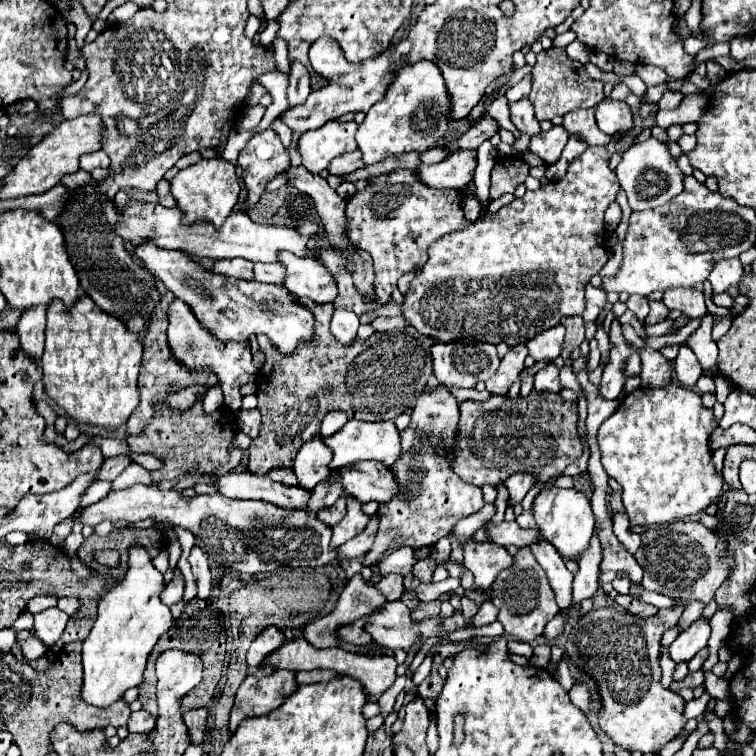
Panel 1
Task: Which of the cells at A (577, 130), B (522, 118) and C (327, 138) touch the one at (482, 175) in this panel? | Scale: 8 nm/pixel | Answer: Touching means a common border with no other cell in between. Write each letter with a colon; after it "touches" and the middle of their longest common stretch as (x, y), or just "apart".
A: apart
B: apart
C: apart

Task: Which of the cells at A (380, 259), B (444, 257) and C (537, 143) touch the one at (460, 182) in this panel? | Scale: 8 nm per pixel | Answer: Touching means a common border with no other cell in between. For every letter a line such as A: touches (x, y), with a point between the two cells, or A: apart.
A: touches (434, 187)
B: apart
C: apart

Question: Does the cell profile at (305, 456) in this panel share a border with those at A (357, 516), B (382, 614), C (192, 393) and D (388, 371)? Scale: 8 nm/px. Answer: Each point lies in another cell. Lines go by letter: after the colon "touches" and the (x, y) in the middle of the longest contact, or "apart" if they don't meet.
A: apart
B: apart
C: apart
D: touches (302, 445)

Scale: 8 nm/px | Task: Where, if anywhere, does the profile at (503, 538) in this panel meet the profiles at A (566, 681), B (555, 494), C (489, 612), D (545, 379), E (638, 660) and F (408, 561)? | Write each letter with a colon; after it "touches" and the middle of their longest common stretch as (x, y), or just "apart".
A: apart
B: touches (540, 532)
C: apart
D: apart
E: apart
F: apart

